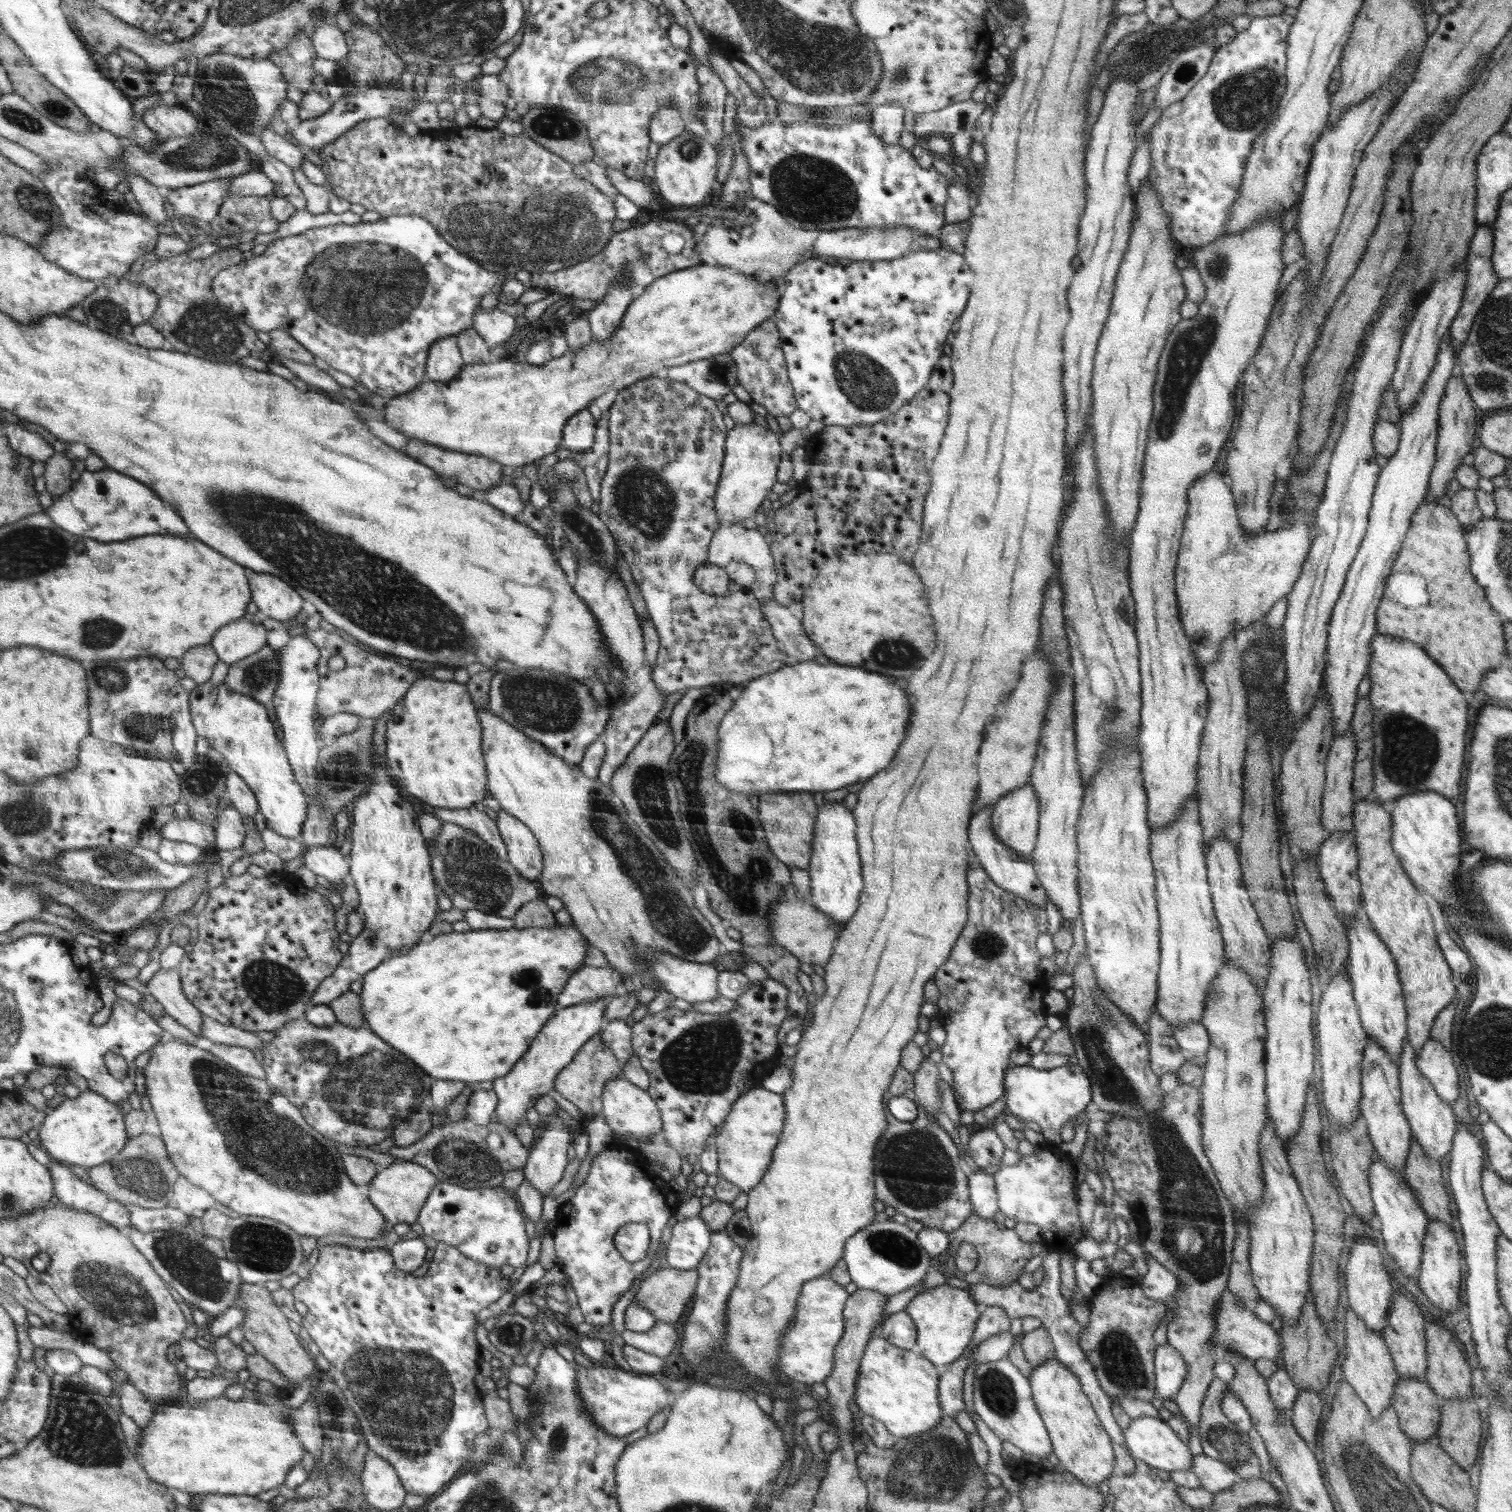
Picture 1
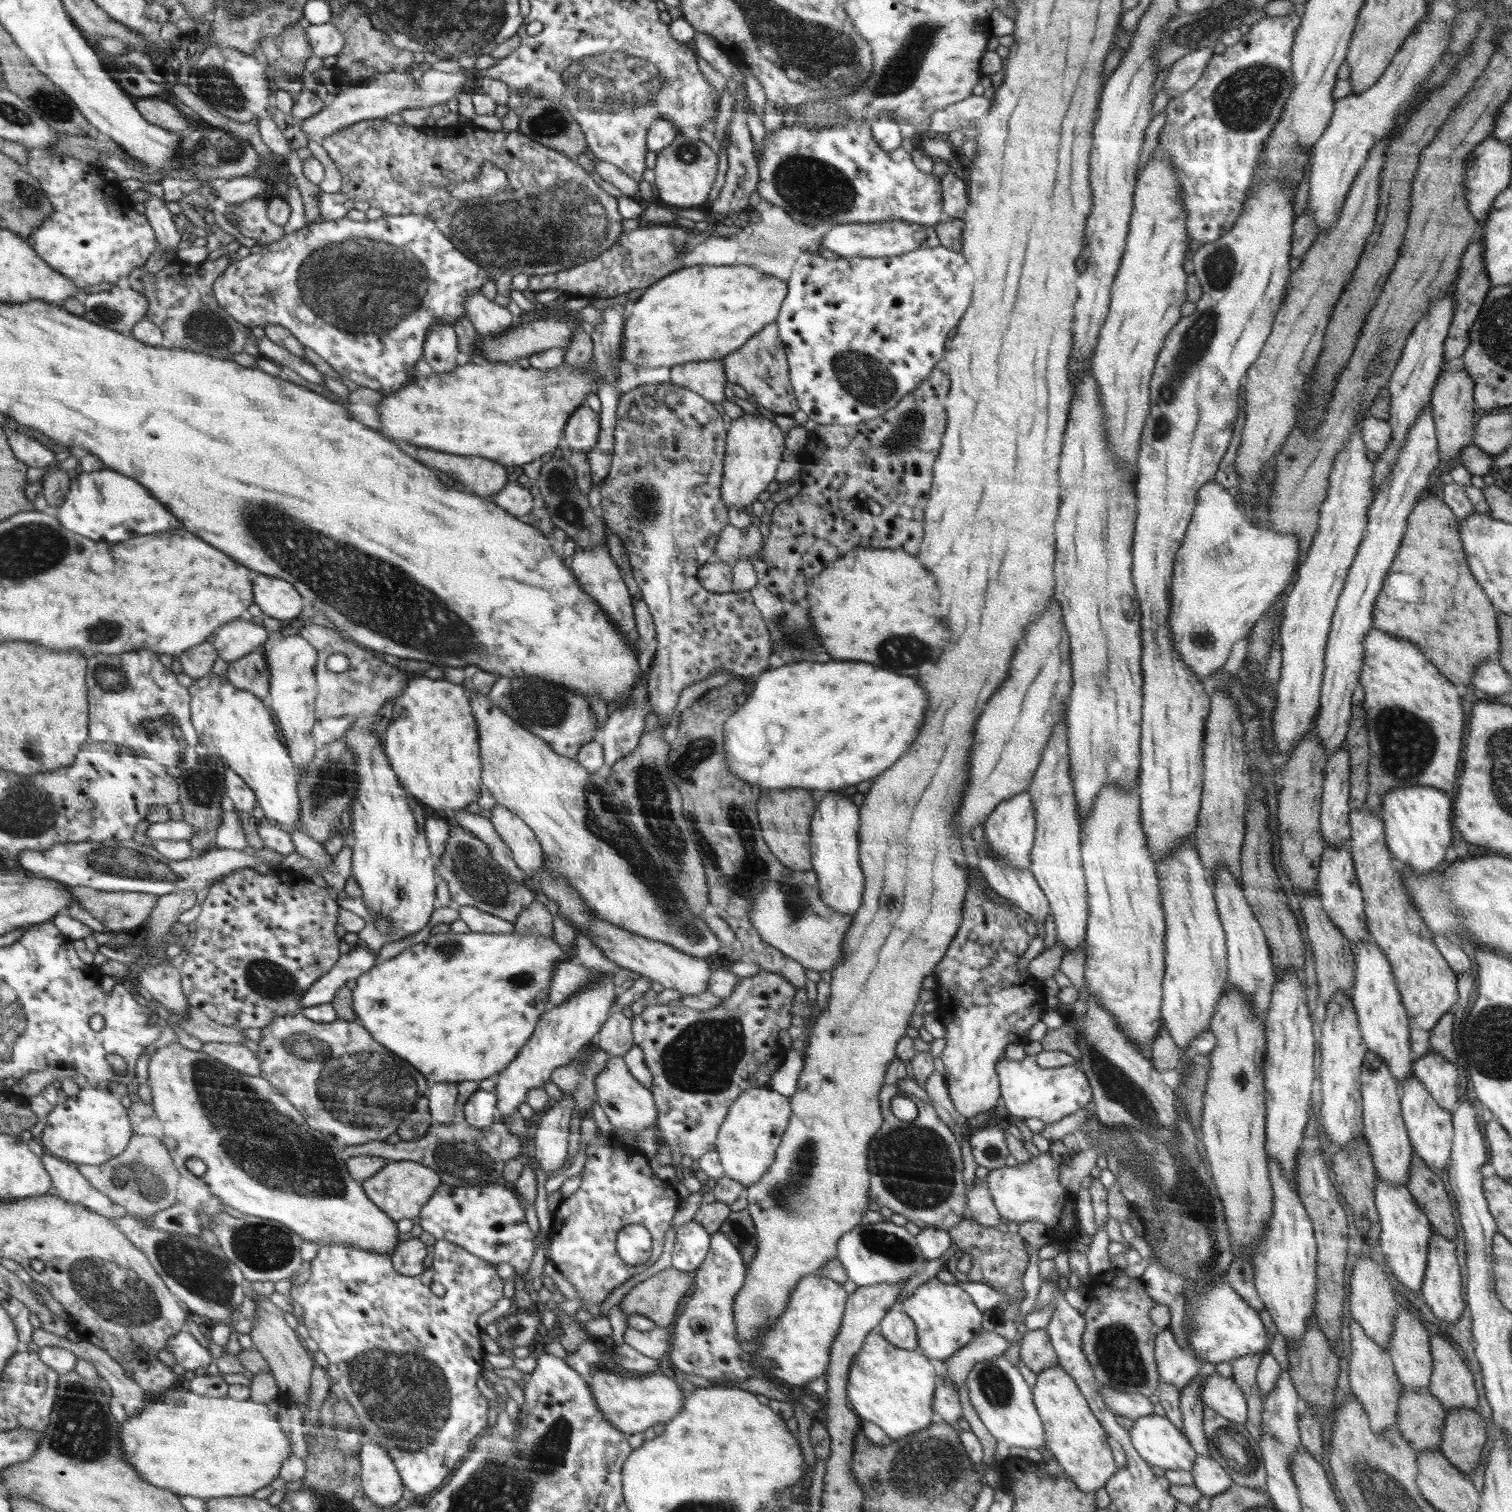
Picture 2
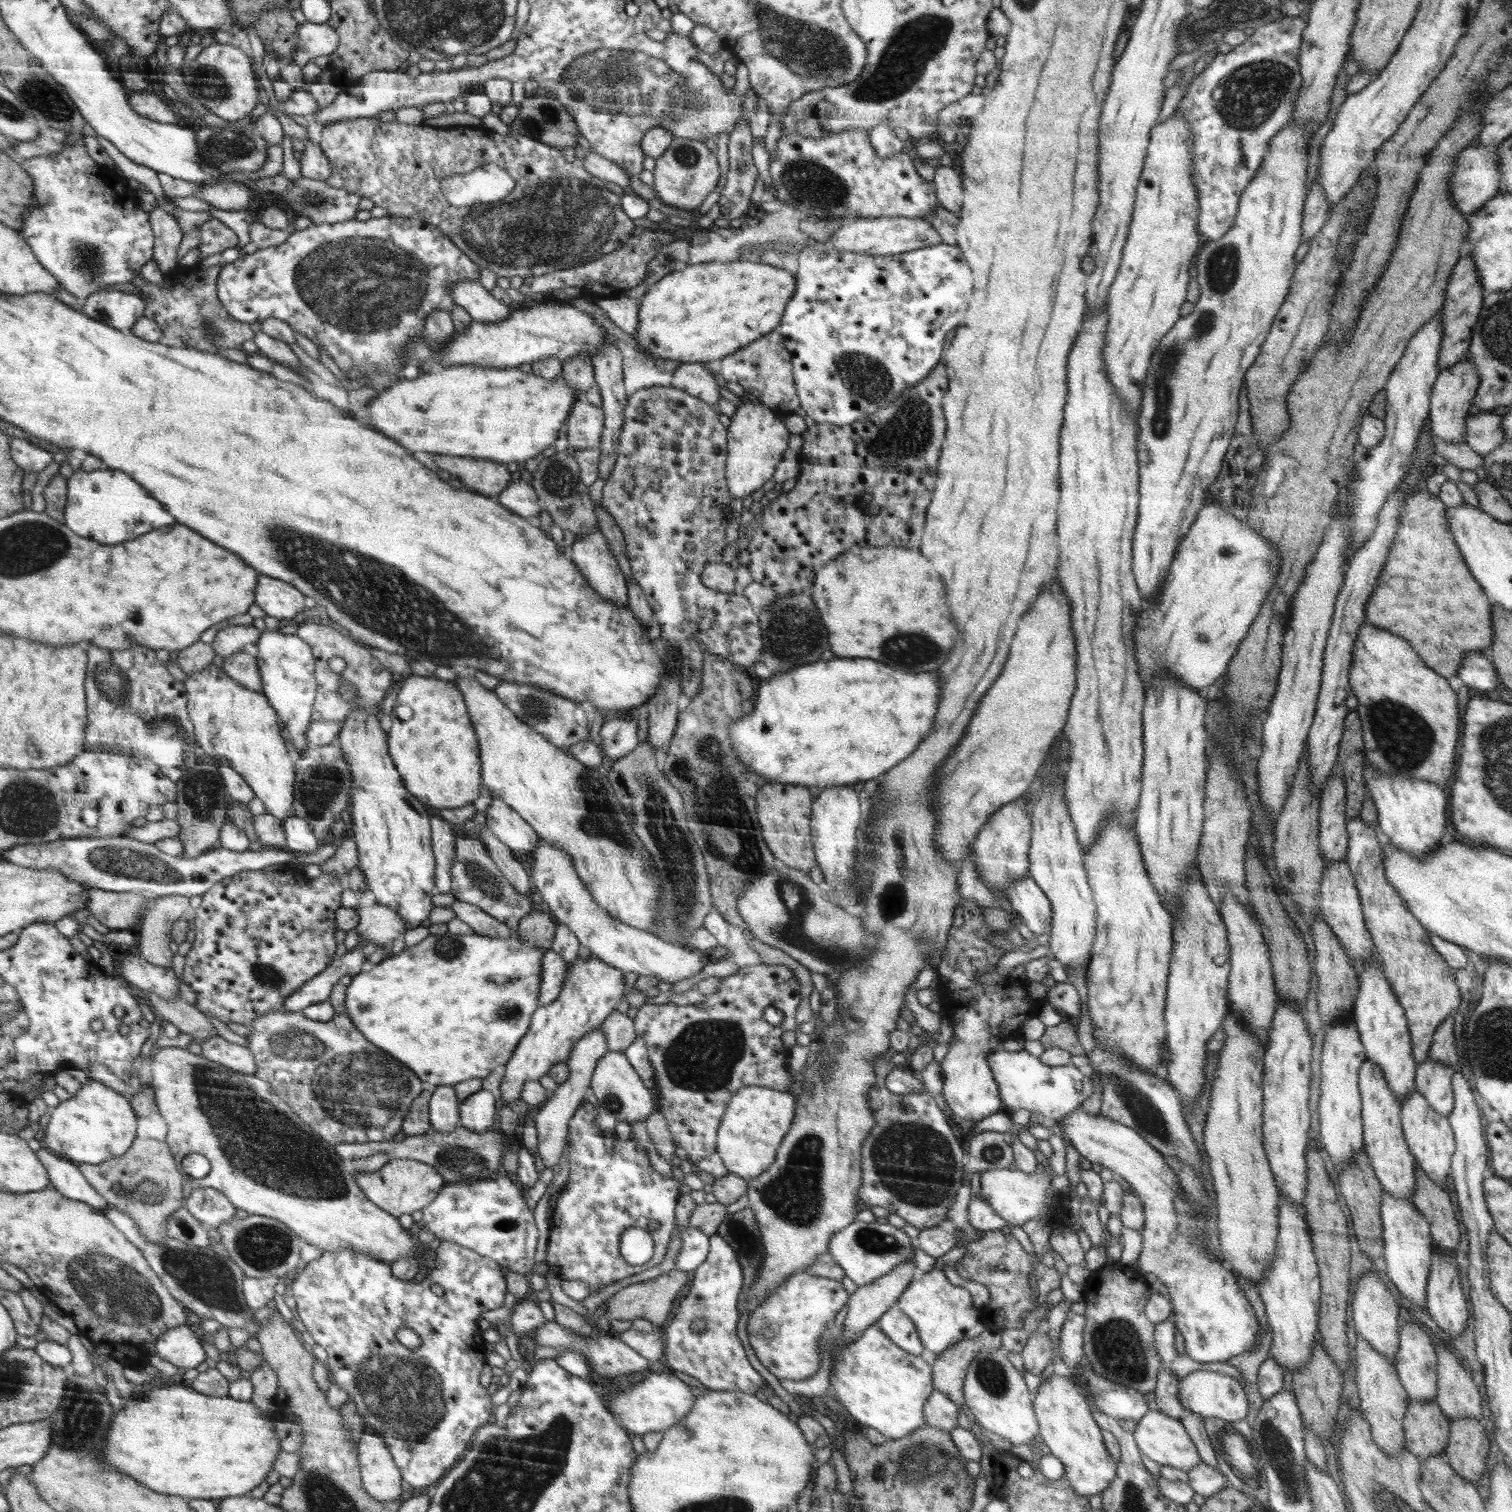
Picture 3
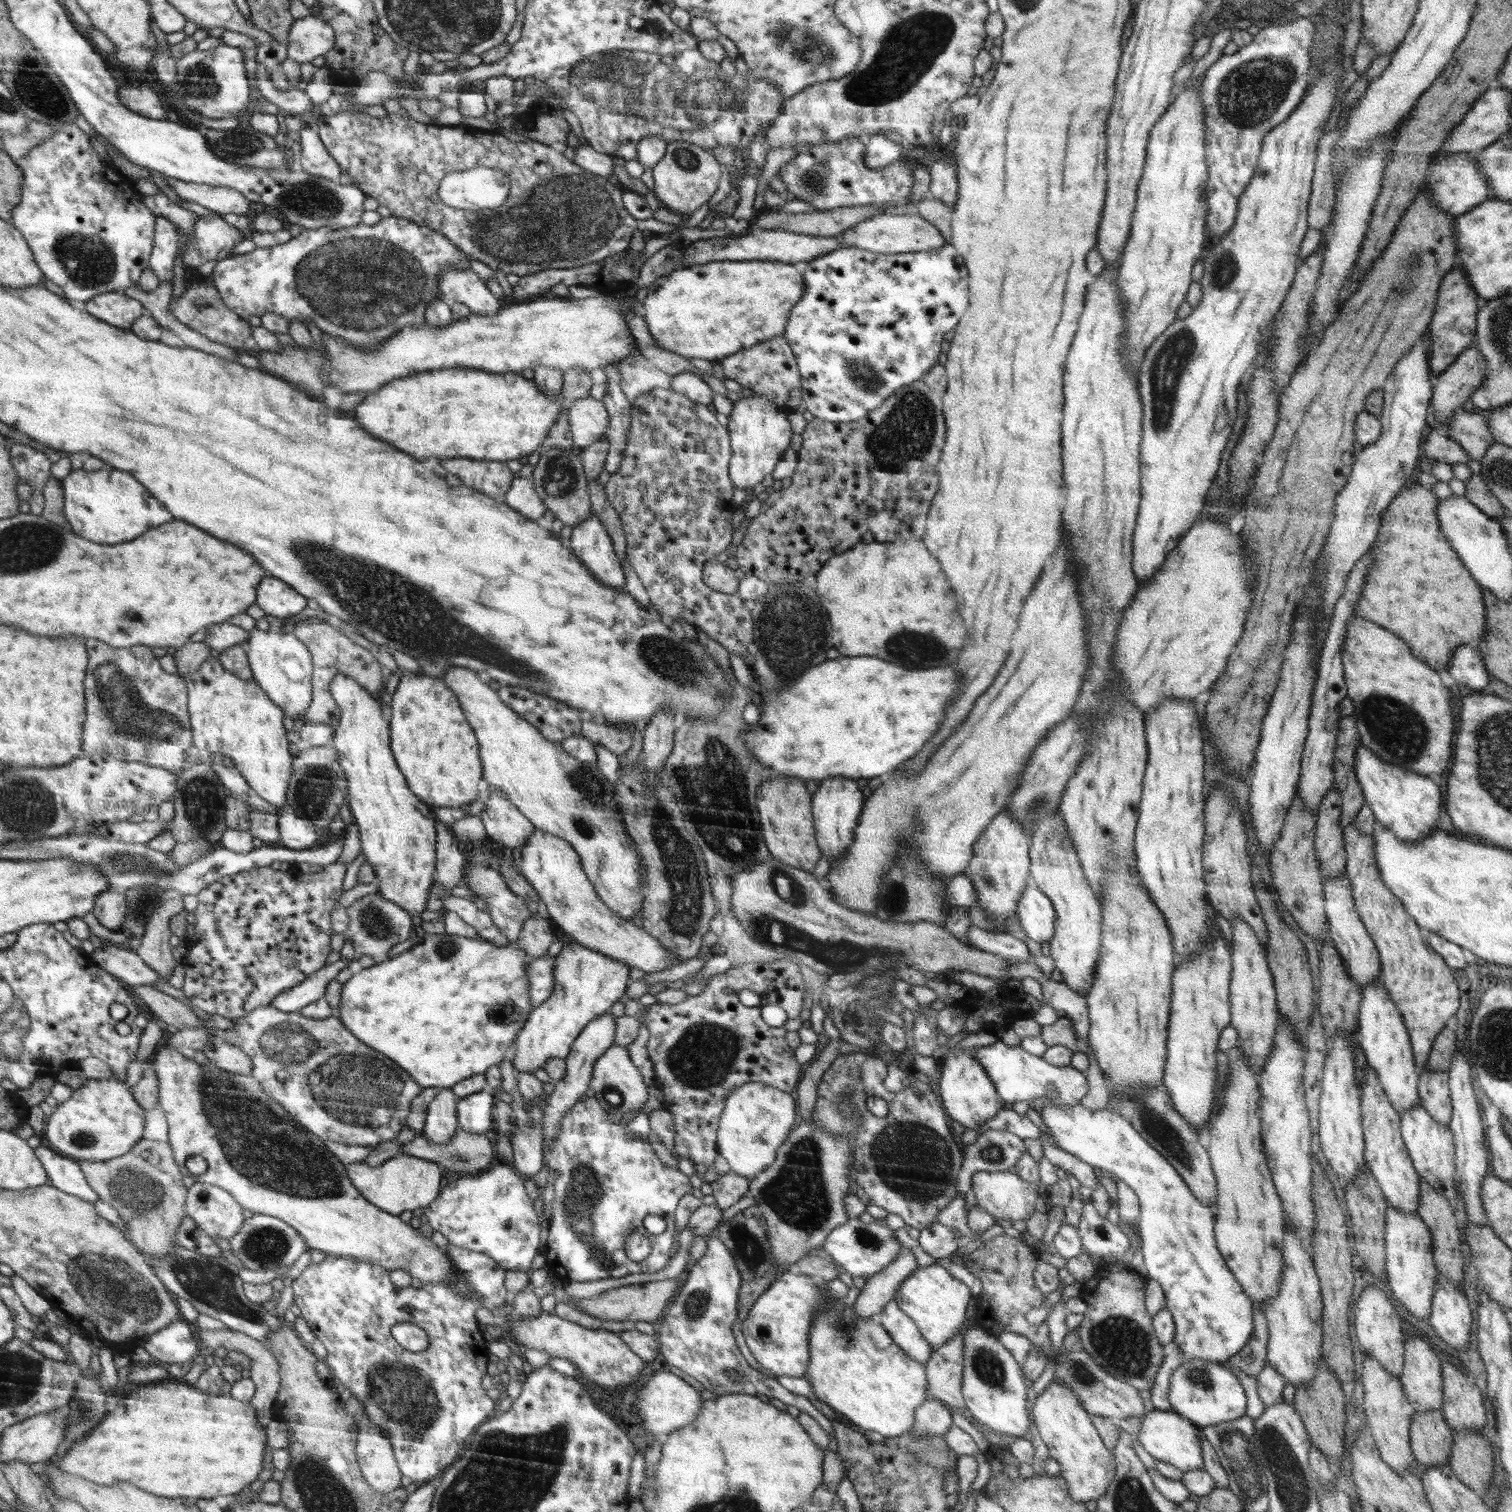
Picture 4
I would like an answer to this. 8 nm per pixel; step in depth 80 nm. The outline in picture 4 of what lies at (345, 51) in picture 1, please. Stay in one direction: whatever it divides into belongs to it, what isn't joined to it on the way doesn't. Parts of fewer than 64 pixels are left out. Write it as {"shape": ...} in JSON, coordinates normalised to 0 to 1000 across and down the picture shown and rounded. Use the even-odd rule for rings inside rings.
{"shape":[[[204,10],[201,12],[194,13],[190,25],[190,38],[198,42],[206,41],[210,37],[216,36],[221,30],[222,19],[220,17],[212,11]]]}

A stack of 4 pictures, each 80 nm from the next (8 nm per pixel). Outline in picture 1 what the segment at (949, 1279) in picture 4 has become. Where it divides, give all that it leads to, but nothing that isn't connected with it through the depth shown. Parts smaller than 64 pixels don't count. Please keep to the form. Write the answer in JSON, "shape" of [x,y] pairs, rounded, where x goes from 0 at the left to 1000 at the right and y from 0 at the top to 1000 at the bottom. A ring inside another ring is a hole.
{"shape":[[[627,849],[607,855],[599,867],[606,878],[606,893],[618,903],[628,903],[634,898],[644,885],[647,873],[649,871],[648,862],[638,853]]]}

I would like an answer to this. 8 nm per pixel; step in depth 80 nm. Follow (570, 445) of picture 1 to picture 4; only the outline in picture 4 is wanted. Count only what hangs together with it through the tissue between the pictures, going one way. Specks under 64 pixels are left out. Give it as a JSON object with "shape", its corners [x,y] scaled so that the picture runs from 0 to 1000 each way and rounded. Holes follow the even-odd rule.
{"shape":[[[389,262],[380,266],[376,272],[376,278],[380,294],[388,296],[400,287],[403,275],[399,265]]]}

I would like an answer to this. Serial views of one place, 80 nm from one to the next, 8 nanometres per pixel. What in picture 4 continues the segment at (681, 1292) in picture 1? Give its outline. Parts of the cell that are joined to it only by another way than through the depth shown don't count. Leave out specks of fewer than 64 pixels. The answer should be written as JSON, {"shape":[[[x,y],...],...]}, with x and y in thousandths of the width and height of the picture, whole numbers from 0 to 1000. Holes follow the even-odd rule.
{"shape":[[[447,845],[428,849],[419,849],[400,853],[398,856],[394,856],[389,858],[378,858],[378,864],[386,868],[398,873],[419,873],[433,875],[434,872],[439,870],[440,864],[443,864],[443,860],[444,860],[447,853],[448,853]]]}

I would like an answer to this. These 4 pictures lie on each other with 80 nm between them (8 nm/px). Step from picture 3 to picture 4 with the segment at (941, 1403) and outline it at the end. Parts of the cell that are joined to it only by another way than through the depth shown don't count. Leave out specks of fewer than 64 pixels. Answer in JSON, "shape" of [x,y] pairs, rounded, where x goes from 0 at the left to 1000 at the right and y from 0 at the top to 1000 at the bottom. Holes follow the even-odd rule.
{"shape":[[[617,925],[611,927],[605,934],[605,942],[601,947],[603,950],[624,950],[630,942],[630,933],[622,929],[623,927]]]}

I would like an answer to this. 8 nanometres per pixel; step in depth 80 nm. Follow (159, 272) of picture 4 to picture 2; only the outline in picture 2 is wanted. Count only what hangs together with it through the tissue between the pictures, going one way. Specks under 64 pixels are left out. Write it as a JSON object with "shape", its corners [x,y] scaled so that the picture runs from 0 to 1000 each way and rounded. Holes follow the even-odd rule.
{"shape":[[[99,128],[97,133],[96,143],[100,147],[101,151],[103,151],[103,155],[104,159],[104,163],[112,163],[114,164],[114,167],[110,171],[111,173],[117,172],[118,161],[119,161],[119,155],[116,149],[116,144],[110,137],[108,133]]]}

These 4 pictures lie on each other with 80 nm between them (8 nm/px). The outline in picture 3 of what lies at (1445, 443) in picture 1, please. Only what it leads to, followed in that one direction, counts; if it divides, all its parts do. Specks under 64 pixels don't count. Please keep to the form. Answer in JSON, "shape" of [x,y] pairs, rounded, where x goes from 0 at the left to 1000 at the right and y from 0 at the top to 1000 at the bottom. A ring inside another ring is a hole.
{"shape":[[[969,236],[961,243],[952,246],[946,258],[945,269],[946,285],[949,289],[956,291],[956,293],[968,292],[968,288],[970,288],[969,278],[972,275],[972,270],[978,254],[979,249],[976,241]]]}

